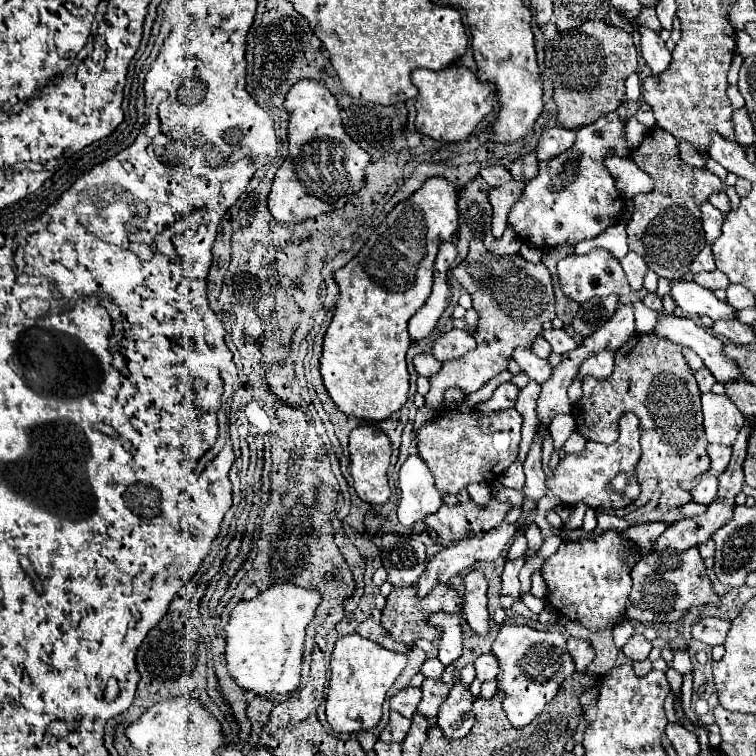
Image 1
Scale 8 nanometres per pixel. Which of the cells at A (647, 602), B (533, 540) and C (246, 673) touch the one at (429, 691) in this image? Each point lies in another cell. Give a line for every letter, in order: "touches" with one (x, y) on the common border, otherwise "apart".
A: apart
B: apart
C: apart

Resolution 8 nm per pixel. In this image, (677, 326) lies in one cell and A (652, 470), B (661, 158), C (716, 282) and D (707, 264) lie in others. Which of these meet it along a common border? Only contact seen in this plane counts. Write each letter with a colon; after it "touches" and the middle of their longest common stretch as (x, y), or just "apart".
A: touches (667, 338)
B: apart
C: apart
D: apart

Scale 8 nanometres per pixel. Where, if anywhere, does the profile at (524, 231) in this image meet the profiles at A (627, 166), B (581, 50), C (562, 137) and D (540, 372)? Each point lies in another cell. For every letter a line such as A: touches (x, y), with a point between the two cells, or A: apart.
A: touches (612, 174)
B: touches (596, 120)
C: touches (562, 152)
D: apart

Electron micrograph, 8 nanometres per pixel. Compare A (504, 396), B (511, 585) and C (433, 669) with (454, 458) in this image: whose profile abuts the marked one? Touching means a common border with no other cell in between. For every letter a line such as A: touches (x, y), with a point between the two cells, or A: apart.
A: touches (491, 413)
B: apart
C: apart

